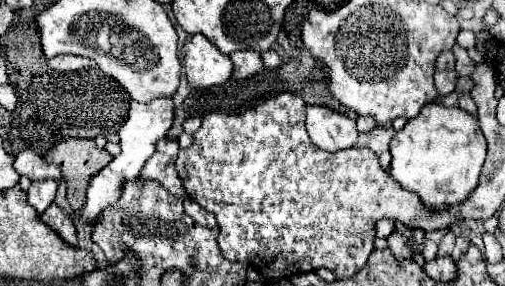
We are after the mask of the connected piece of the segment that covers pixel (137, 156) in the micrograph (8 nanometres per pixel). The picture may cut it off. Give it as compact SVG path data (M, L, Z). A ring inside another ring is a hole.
M163 96L163 98L155 98L151 102L133 102L129 108L129 118L125 120L125 124L119 128L119 136L121 136L121 154L115 156L107 168L103 168L103 172L99 172L89 188L87 188L87 202L83 206L81 218L87 220L89 224L97 218L97 214L101 214L107 206L113 206L117 202L117 196L121 196L121 184L123 180L135 180L141 172L141 168L145 166L145 162L153 156L155 152L155 144L157 140L161 140L167 130L171 128L173 122L173 98Z

